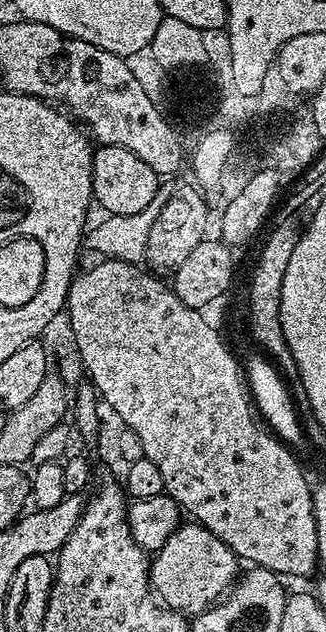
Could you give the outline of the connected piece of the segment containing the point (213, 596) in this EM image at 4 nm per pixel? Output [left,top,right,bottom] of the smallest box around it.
[149,524,239,616]

